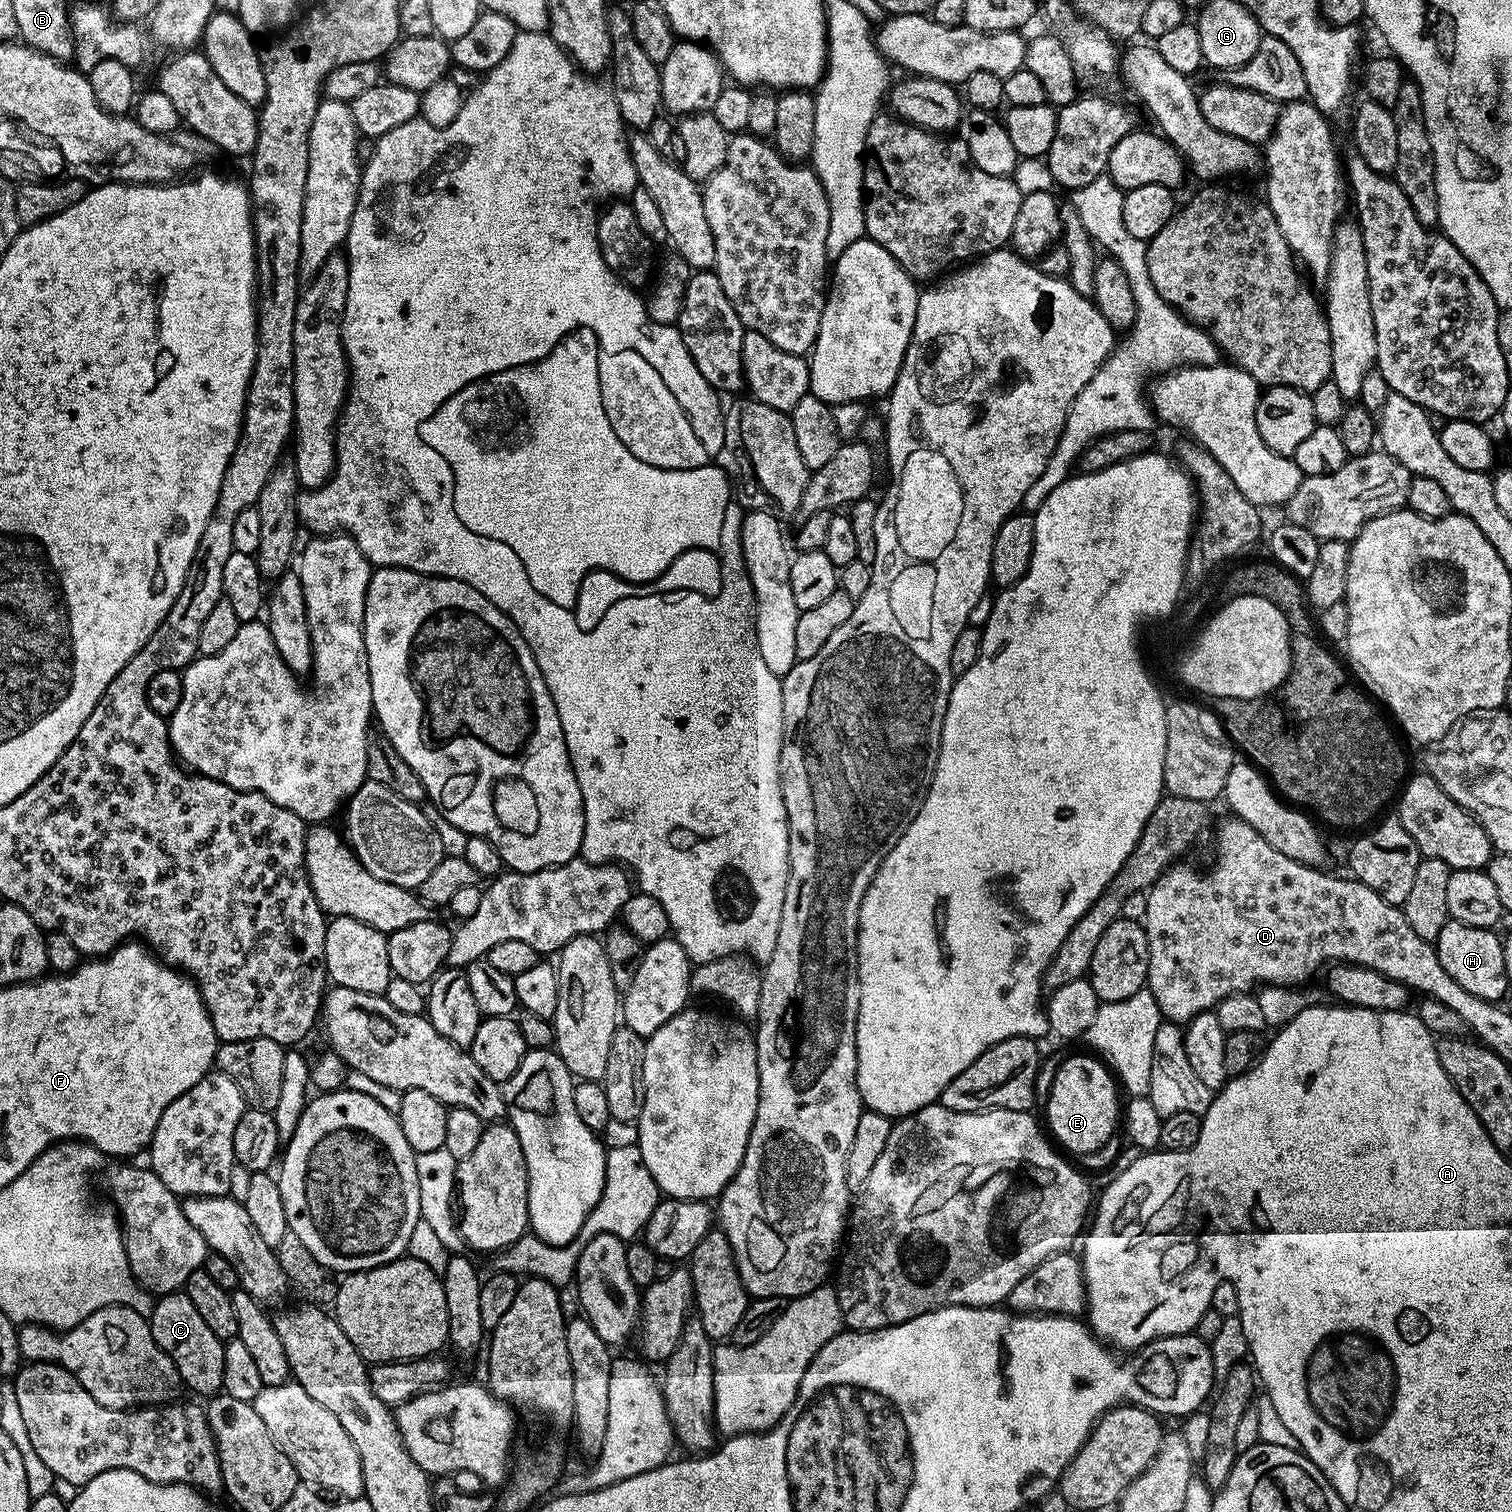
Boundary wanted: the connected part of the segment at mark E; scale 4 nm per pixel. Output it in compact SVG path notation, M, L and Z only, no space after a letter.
M1095 1055L1092 1056L1072 1056L1062 1061L1048 1092L1047 1131L1065 1153L1077 1152L1080 1158L1098 1150L1102 1142L1117 1135L1118 1117L1122 1112L1122 1100L1116 1097L1118 1084L1113 1073Z

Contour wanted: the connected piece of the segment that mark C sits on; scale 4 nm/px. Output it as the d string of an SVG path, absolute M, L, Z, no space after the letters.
M177 1290L161 1295L153 1303L150 1317L154 1342L174 1362L185 1389L193 1388L201 1392L204 1398L219 1393L224 1386L224 1346L225 1341L219 1340L206 1326L204 1319L194 1310L194 1302L183 1291Z

